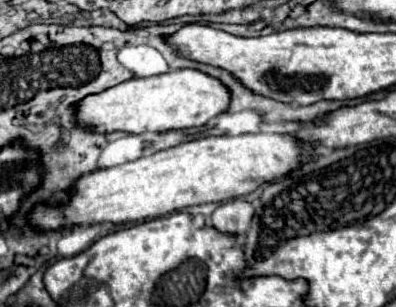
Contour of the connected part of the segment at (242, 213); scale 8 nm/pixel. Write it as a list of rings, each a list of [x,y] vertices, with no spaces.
[[[231,199],[219,205],[211,215],[211,225],[219,231],[233,231],[243,235],[251,223],[253,205],[243,199]]]

